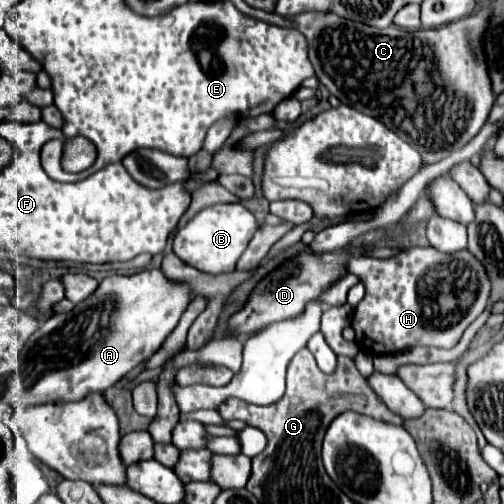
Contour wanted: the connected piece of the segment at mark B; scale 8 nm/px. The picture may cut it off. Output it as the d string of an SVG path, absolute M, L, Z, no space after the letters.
M216 203L216 207L204 207L200 215L192 217L192 223L186 223L174 235L174 253L188 265L204 273L230 273L236 267L236 261L246 251L250 239L254 237L258 223L254 215L240 203Z

